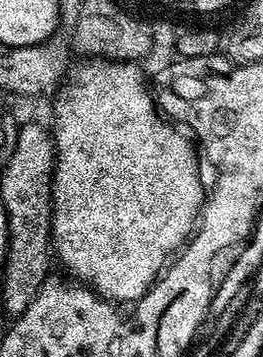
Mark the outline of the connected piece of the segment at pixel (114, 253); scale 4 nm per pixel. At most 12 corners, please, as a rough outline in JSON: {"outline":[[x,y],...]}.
{"outline":[[137,63],[54,101],[52,252],[137,302],[199,223],[195,141]]}

